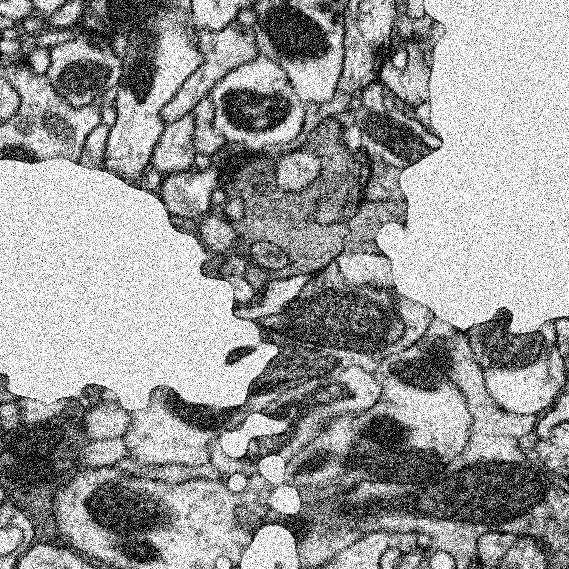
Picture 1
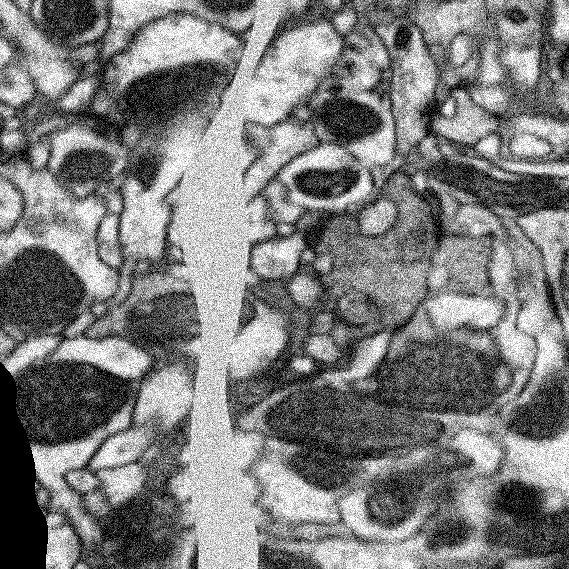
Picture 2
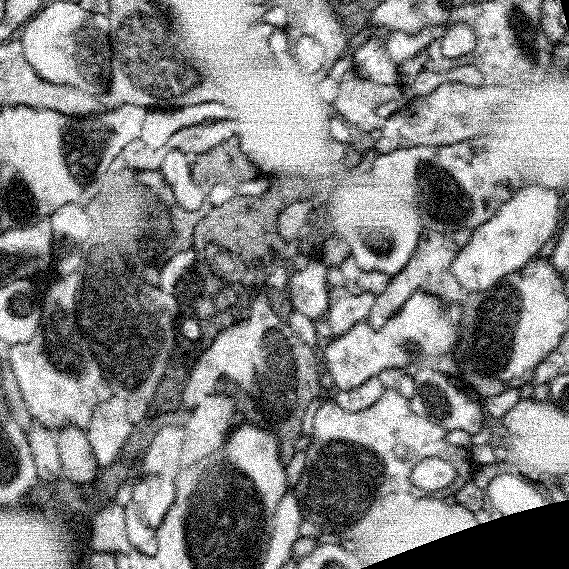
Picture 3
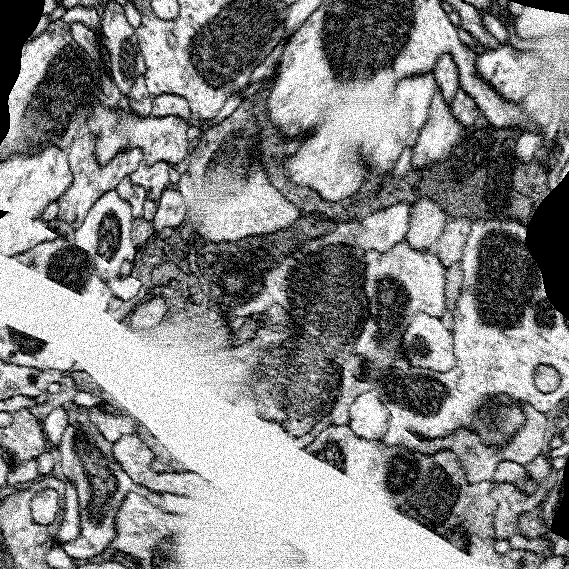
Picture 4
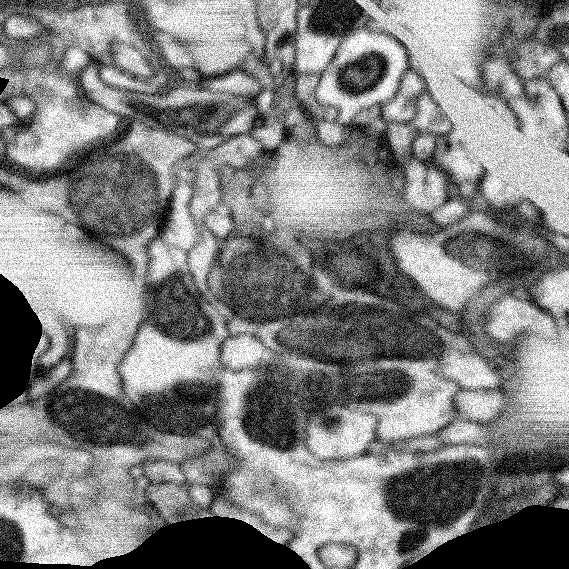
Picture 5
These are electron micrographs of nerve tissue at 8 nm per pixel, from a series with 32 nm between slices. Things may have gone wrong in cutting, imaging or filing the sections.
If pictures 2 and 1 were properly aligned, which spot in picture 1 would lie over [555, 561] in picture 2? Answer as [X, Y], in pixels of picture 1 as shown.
[412, 492]

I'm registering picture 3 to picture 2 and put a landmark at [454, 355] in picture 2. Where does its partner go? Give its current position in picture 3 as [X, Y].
[152, 209]

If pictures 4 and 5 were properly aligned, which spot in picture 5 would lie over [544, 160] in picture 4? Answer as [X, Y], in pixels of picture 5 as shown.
[563, 496]

